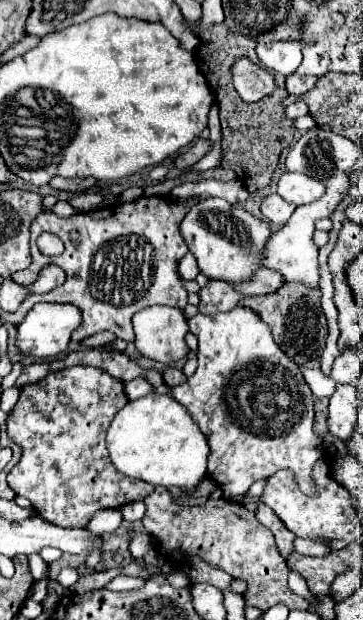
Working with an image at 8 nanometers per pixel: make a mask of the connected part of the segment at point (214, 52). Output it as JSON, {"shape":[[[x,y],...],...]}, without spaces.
{"shape":[[[201,18],[197,22],[183,20],[183,24],[199,38],[195,58],[215,94],[217,108],[219,108],[219,118],[221,118],[221,162],[219,162],[219,168],[231,168],[241,178],[241,182],[245,184],[245,188],[251,194],[257,190],[263,190],[271,182],[271,176],[277,168],[281,150],[291,146],[293,134],[295,134],[295,130],[293,130],[295,120],[285,118],[283,100],[289,96],[285,92],[285,76],[273,74],[275,84],[277,84],[275,92],[271,96],[265,96],[261,102],[245,104],[233,88],[229,66],[233,64],[233,60],[237,56],[255,54],[255,40],[251,40],[251,38],[237,40],[237,36],[233,36],[225,24],[215,24],[213,28],[201,28]]]}

